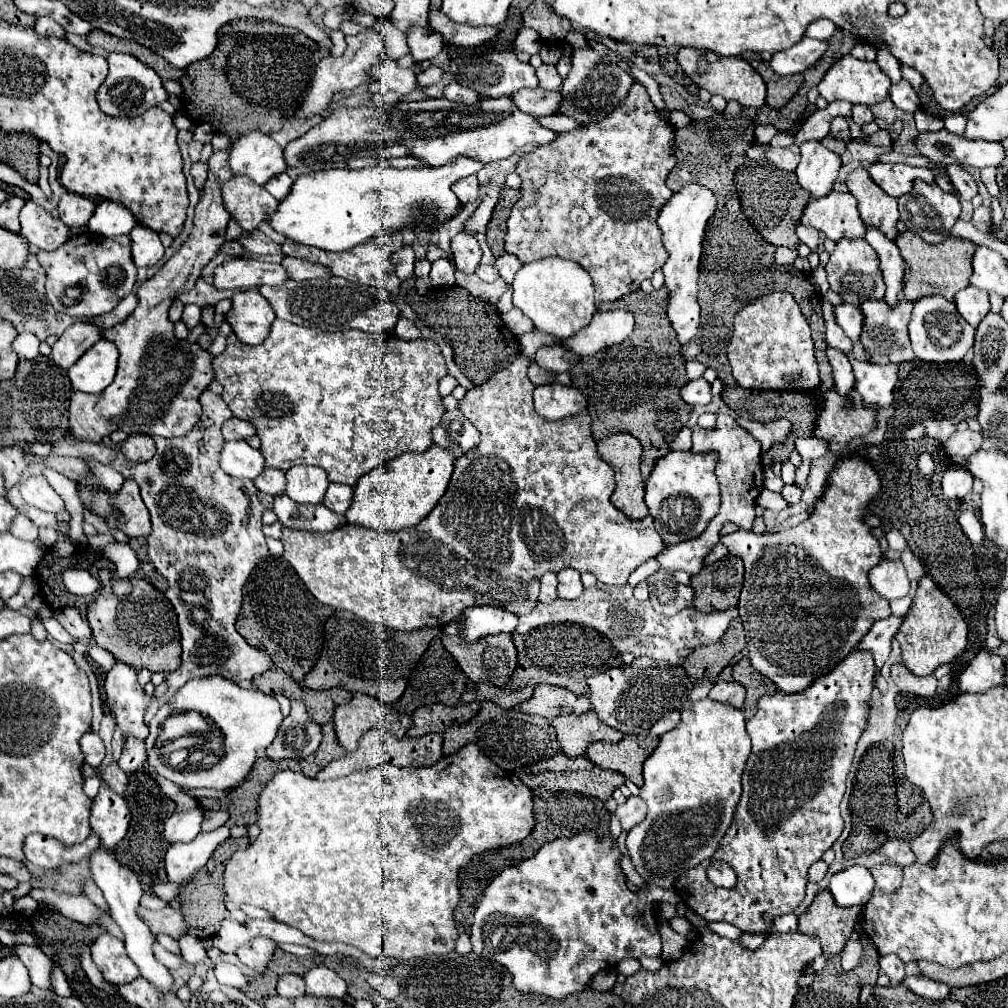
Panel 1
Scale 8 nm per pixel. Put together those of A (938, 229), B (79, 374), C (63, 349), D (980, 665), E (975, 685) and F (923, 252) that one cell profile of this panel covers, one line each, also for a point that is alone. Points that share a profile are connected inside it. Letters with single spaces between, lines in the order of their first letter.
A
B
C
D E
F

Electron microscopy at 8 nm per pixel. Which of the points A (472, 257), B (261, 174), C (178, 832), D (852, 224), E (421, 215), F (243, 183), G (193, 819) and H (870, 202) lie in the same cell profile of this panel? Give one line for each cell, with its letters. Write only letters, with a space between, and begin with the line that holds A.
A
B
C G
D
E
F
H

